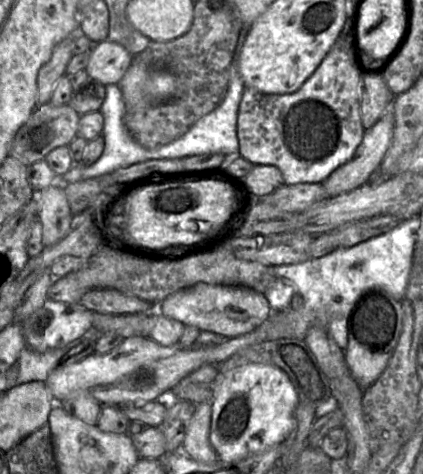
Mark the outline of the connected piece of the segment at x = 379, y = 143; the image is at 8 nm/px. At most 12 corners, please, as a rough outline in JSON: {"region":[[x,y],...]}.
{"region":[[391,105],[352,158],[322,182],[330,197],[369,181],[389,149]]}

